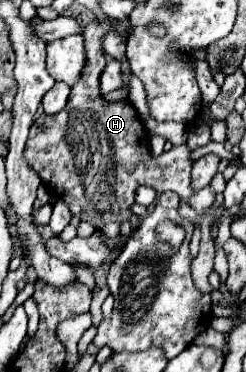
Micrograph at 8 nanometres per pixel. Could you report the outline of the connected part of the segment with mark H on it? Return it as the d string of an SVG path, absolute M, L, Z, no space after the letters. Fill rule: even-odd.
M115 19L109 21L91 21L85 25L85 49L89 67L85 67L85 75L81 75L81 83L71 87L69 103L65 111L59 115L39 115L29 131L27 147L23 157L41 177L49 191L55 193L57 199L67 203L73 215L81 221L87 221L101 229L105 223L115 221L121 223L125 219L133 219L129 207L135 203L133 195L139 185L153 187L157 192L173 191L180 197L178 212L181 217L189 219L201 229L201 245L199 255L191 264L191 275L195 286L201 293L210 294L211 287L208 276L213 271L215 247L209 235L211 221L215 211L223 205L223 195L215 197L215 203L203 213L197 215L188 204L188 199L194 194L191 185L191 170L193 162L187 145L173 147L162 153L162 159L151 155L149 147L149 131L145 129L139 113L129 101L105 101L99 93L99 77L101 69L105 69L105 51L103 37L113 27ZM164 156L167 158L165 159Z

